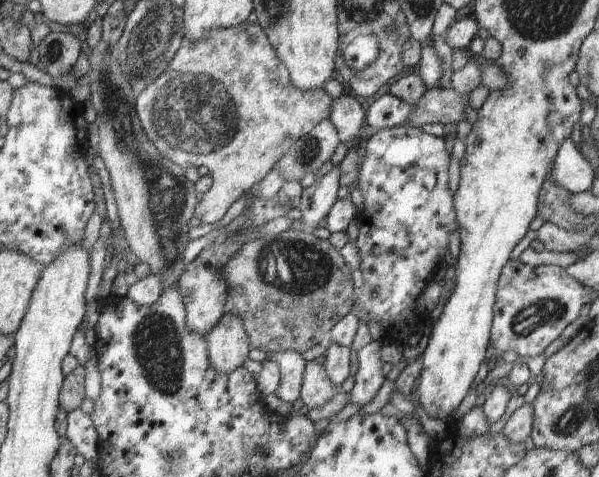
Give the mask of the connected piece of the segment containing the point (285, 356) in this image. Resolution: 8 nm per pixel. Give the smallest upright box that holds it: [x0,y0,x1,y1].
[270,351,306,403]

